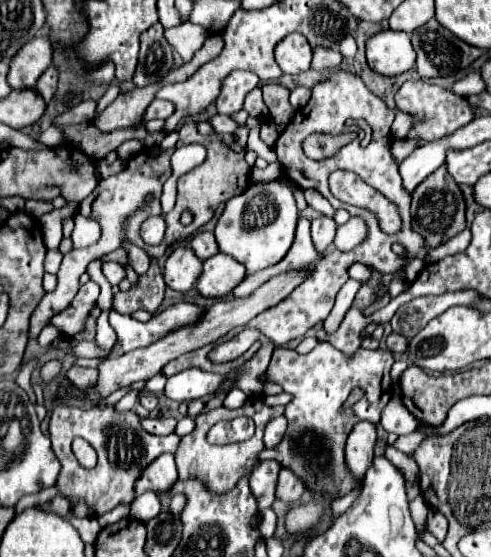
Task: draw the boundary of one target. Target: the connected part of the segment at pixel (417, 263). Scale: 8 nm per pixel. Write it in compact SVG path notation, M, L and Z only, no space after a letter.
M413 258L413 260L407 260L407 264L403 266L403 272L407 276L409 282L413 282L417 278L417 274L421 272L421 268L425 266L425 262L421 258Z

